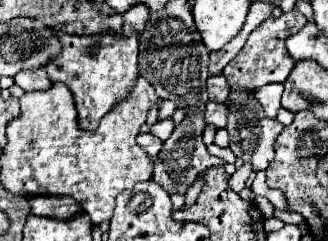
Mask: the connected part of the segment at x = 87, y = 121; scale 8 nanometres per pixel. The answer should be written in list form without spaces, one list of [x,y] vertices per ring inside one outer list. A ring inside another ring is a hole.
[[[59,34],[59,40],[63,40],[63,52],[59,54],[59,60],[55,64],[47,64],[47,74],[53,82],[65,84],[75,98],[75,108],[79,114],[79,126],[87,132],[95,132],[101,118],[121,100],[129,96],[129,92],[135,88],[135,82],[139,78],[139,40],[137,36],[63,36]]]

